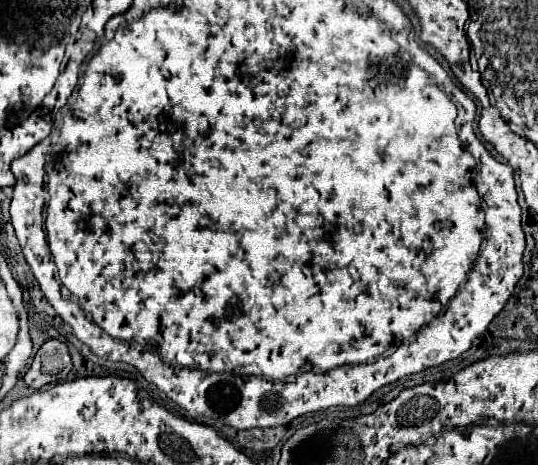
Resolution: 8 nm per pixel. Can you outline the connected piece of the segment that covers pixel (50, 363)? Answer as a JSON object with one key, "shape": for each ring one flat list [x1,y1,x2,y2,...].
{"shape":[[50,339,38,349,32,365,22,375,22,379,28,387,42,389,44,385,64,381,68,377,70,369,72,369,72,361,70,361,66,343]]}

